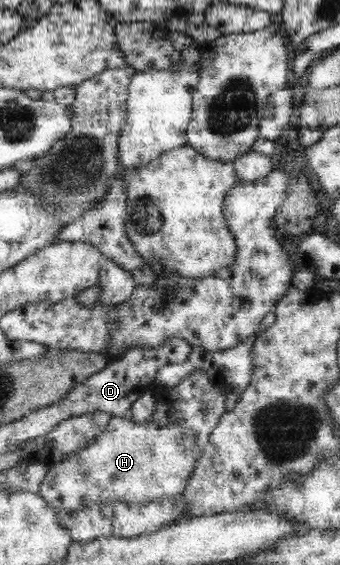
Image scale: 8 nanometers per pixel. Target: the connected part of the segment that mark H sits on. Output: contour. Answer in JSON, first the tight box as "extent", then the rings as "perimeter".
{"extent":[39,370,228,512],"perimeter":[[[194,370],[174,388],[154,387],[151,391],[156,397],[156,412],[148,422],[134,422],[129,416],[112,417],[106,430],[95,436],[90,446],[48,467],[39,493],[50,507],[58,512],[76,511],[84,506],[92,506],[92,503],[126,501],[140,504],[159,501],[164,497],[174,499],[176,495],[182,495],[198,458],[208,449],[211,432],[226,412],[228,392],[218,390],[205,370]]]}

